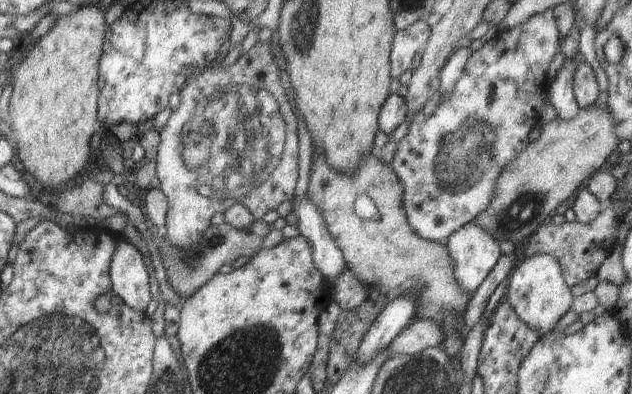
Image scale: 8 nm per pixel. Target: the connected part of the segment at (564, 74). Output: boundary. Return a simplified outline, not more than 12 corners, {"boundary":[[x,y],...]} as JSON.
{"boundary":[[580,51],[565,57],[548,86],[548,100],[563,121],[582,109],[573,99],[572,80]]}

